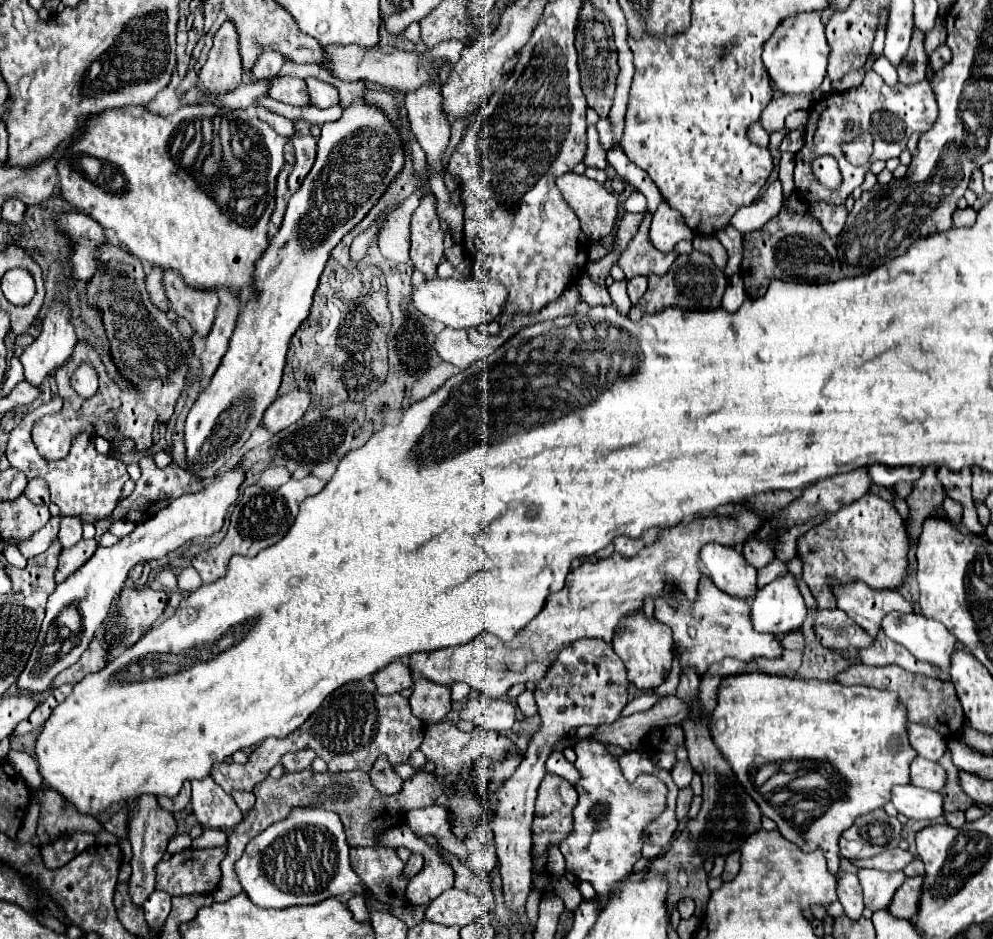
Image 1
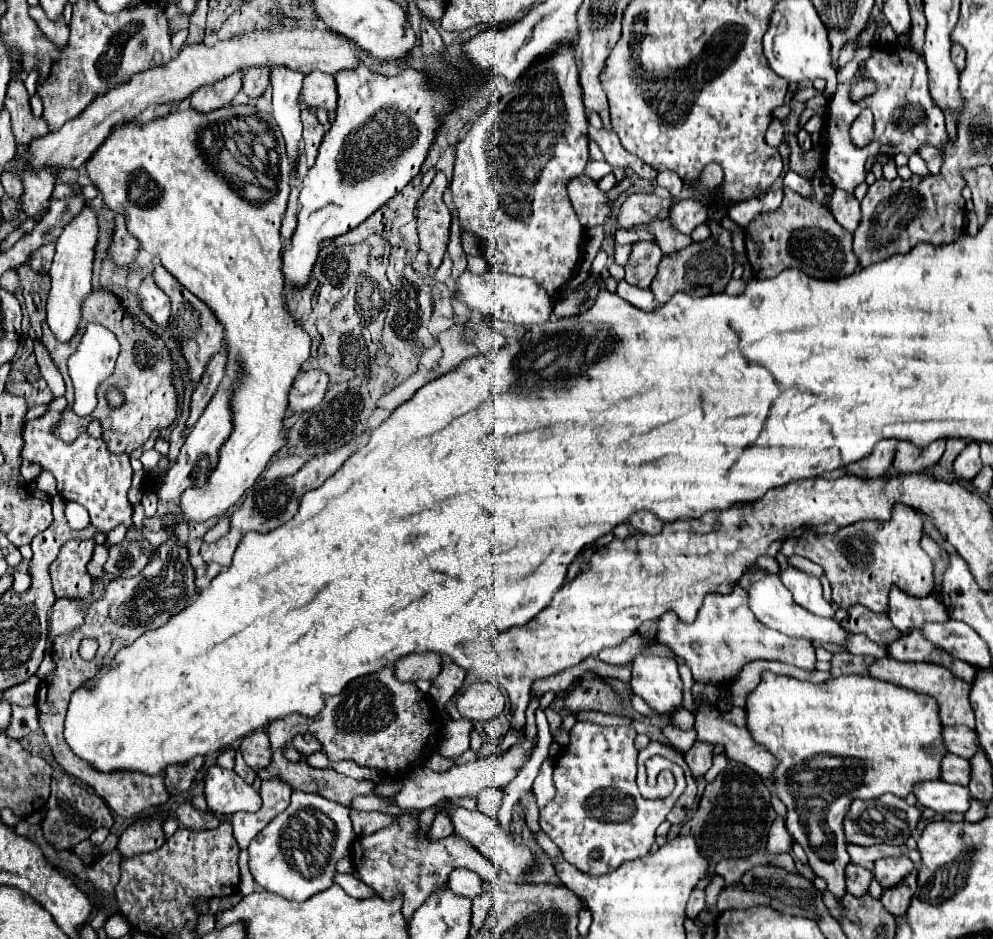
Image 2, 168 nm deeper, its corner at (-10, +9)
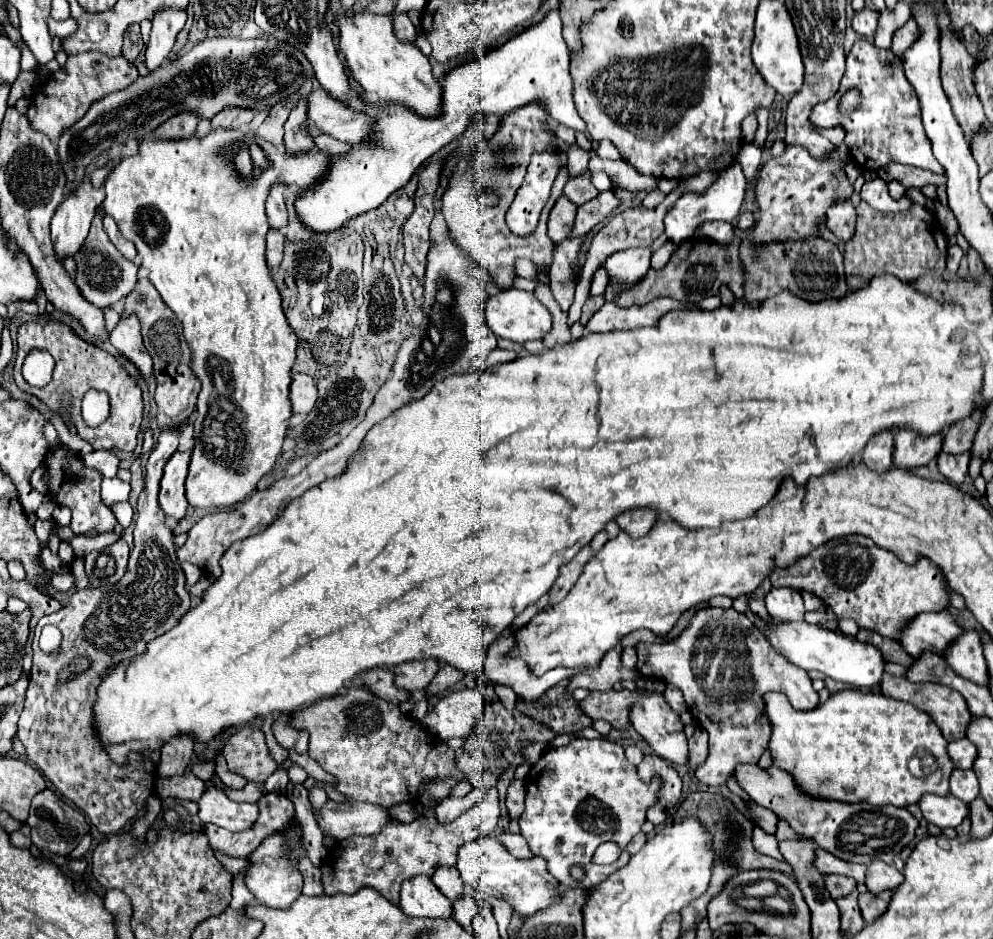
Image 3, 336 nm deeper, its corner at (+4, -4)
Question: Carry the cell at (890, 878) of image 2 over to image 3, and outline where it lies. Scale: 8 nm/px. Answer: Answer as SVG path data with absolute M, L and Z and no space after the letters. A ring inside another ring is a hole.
M875 860L873 864L867 866L865 884L867 884L869 892L873 892L873 894L883 892L883 890L895 890L903 880L905 880L903 874L895 866L885 864L881 860Z

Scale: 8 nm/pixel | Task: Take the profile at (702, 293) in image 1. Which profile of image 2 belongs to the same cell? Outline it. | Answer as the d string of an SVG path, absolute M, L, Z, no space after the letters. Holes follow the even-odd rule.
M705 239L701 243L691 243L687 249L663 257L659 263L659 273L651 285L655 301L659 305L667 303L673 293L683 291L691 297L705 297L713 293L723 293L733 275L733 253L719 247L713 239Z

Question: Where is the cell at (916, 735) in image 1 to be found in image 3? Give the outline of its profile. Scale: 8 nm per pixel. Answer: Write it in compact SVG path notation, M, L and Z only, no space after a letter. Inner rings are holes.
M967 738L953 740L953 742L949 742L949 756L957 768L967 770L973 766L973 762L977 758L977 746L973 742L969 742Z

